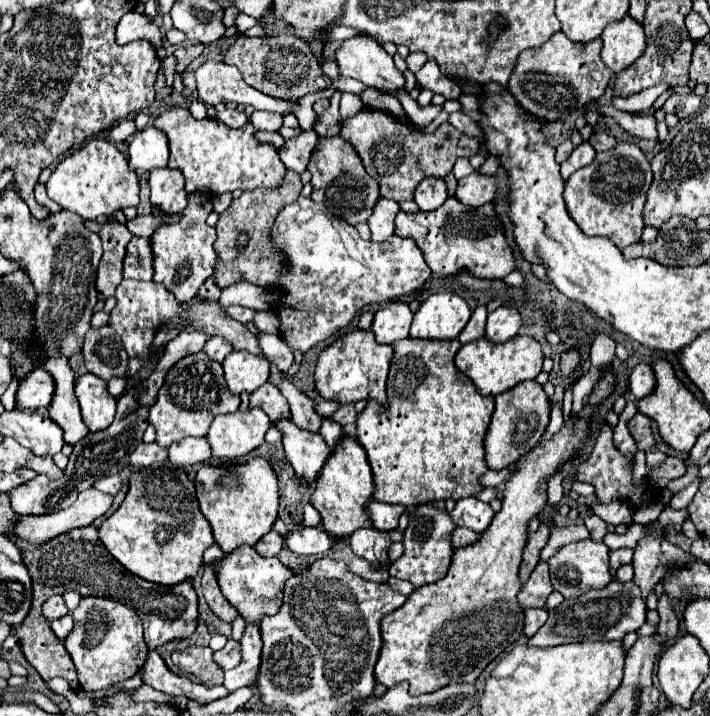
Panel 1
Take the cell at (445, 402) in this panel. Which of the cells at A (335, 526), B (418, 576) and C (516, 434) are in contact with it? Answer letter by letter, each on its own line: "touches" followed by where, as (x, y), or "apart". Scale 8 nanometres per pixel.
A: touches (367, 462)
B: touches (421, 503)
C: touches (487, 433)

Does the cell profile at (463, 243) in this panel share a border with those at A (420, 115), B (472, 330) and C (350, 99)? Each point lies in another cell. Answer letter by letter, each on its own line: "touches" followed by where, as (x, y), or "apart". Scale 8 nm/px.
A: apart
B: apart
C: apart

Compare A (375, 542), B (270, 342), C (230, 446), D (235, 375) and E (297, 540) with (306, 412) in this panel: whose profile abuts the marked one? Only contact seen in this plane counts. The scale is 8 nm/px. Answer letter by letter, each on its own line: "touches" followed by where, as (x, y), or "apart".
A: apart
B: touches (277, 366)
C: apart
D: touches (268, 370)
E: apart

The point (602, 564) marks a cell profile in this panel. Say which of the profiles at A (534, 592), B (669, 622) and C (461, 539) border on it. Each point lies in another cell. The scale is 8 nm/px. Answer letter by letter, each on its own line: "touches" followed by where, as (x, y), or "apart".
A: touches (549, 575)
B: apart
C: apart

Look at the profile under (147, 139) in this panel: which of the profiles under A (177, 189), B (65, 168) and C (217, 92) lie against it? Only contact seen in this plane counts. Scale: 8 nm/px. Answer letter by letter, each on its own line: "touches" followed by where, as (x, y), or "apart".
A: touches (158, 168)
B: touches (129, 165)
C: apart

